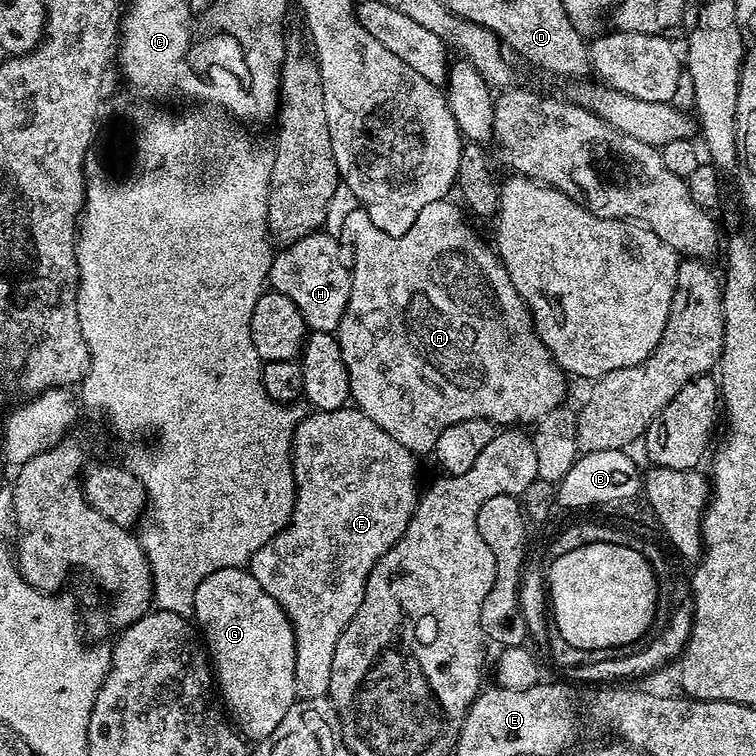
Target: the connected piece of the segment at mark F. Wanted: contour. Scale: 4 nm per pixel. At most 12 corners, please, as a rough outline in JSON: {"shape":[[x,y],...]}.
{"shape":[[355,406],[292,436],[292,521],[250,571],[292,622],[299,699],[420,499]]}

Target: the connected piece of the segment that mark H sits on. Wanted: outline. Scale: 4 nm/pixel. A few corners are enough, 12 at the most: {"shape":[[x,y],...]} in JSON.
{"shape":[[328,230],[277,251],[271,291],[335,333],[352,274]]}

